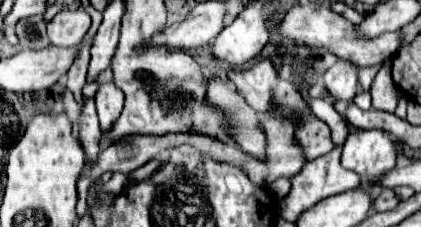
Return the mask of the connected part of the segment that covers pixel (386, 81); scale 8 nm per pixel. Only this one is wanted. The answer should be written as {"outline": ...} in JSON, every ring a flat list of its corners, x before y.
{"outline":[[388,60,384,64,384,68,376,74,376,78,370,86,372,108,394,112,396,104,398,104,398,94,400,94,400,90,396,88,392,76,390,76,390,60]]}

